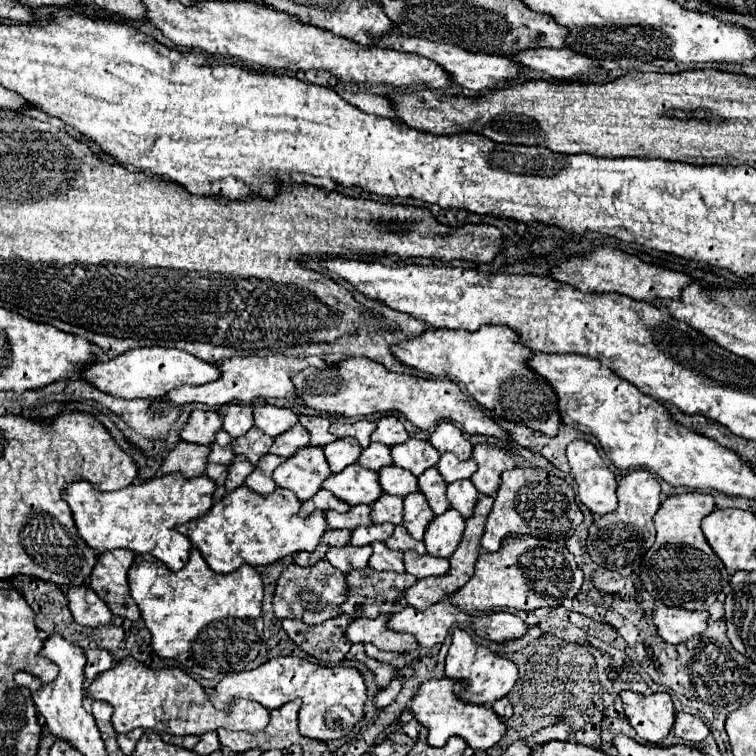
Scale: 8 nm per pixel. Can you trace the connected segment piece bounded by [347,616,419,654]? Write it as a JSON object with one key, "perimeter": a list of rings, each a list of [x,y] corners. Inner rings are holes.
{"perimeter":[[[377,616],[377,618],[357,618],[347,628],[347,640],[351,644],[373,644],[379,650],[389,652],[409,652],[415,650],[419,644],[411,634],[393,632],[385,626],[389,616]]]}

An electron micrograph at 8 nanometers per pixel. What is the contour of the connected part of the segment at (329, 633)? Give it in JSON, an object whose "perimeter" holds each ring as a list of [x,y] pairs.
{"perimeter":[[[337,616],[319,626],[309,626],[301,620],[291,620],[291,618],[281,620],[283,630],[303,652],[331,664],[339,664],[351,648],[351,644],[343,640],[349,622],[351,618],[347,616]]]}

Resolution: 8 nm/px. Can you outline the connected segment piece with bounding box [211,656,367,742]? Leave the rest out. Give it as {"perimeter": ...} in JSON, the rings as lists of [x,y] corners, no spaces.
{"perimeter":[[[277,656],[249,672],[239,672],[223,678],[215,686],[215,694],[211,694],[211,702],[215,702],[217,708],[227,708],[225,702],[229,702],[231,698],[255,700],[268,710],[287,704],[293,698],[301,698],[303,704],[299,710],[299,732],[307,738],[317,738],[325,742],[343,738],[363,718],[363,706],[367,702],[367,686],[363,674],[357,668],[325,666],[325,664],[313,664],[303,658]]]}

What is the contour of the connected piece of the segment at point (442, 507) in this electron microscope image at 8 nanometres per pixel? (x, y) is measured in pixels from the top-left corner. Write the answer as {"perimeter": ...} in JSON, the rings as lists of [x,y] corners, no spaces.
{"perimeter":[[[429,468],[419,476],[419,490],[429,500],[429,506],[435,514],[443,514],[449,508],[449,500],[445,498],[447,482],[437,472],[437,468]]]}

